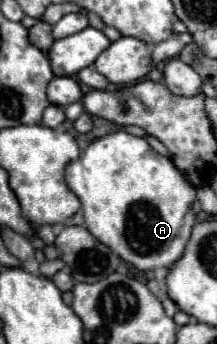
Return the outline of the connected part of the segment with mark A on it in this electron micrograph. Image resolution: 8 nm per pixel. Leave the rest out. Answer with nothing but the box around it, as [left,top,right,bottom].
[66,129,197,271]

